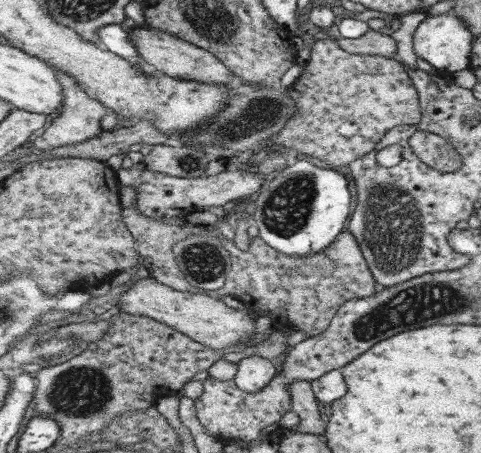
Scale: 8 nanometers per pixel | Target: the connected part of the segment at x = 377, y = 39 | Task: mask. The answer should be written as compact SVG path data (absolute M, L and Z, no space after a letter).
M372 29L361 38L339 38L339 43L343 50L364 55L383 55L397 58L400 52L397 40L391 34L385 35L381 31Z

